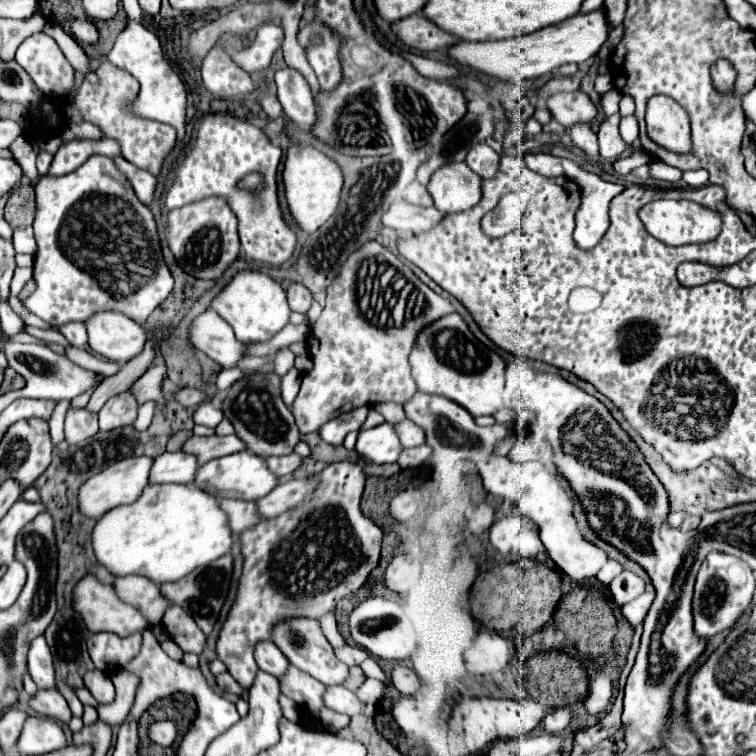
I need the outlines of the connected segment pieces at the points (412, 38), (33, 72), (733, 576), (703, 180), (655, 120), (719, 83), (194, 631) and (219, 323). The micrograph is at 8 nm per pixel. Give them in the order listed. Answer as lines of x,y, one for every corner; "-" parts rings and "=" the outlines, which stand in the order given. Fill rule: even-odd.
422,14
406,16
404,20
394,22
390,28
398,36
400,42
404,42
410,48
422,50
422,52
440,50
440,48
446,48
458,42
458,38
454,38
452,34
446,34
=
44,32
26,38
18,52
16,62
32,76
36,86
46,94
62,98
74,86
74,68
62,54
56,40
=
710,552
700,566
692,596
694,632
702,638
710,638
718,632
730,630
740,616
748,610
754,594
754,576
746,562
722,552
=
690,170
690,172
684,172
684,176
682,176
682,180
688,184
688,186
692,186
692,188
696,188
696,186
706,186
708,184
708,172
706,170
=
658,94
648,100
646,124
648,136
658,146
678,154
692,152
688,114
684,114
684,108
670,100
670,96
=
718,60
718,62
712,66
712,78
714,78
714,86
716,86
720,92
728,92
728,90
734,88
736,72
734,72
734,68
728,64
728,60
=
172,606
168,612
164,612
162,626
170,636
170,640
174,640
184,652
194,652
194,654
202,652
206,636
196,626
192,616
188,616
188,612
184,612
182,608
=
212,308
194,318
188,328
190,344
218,362
222,368
232,368
246,356
246,346
236,340
228,322
224,322

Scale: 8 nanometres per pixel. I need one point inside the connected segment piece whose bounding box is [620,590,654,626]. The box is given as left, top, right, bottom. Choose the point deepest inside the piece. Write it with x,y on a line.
634,612

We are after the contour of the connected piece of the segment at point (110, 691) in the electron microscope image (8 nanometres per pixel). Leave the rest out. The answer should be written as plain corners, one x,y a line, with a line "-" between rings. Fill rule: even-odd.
90,670
84,674
84,686
88,692
96,698
98,704
110,704
114,700
114,684
112,680
100,672
100,670

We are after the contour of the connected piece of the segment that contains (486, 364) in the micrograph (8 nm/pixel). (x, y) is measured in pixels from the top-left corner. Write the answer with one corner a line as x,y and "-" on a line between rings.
452,312
452,316
442,316
436,324
428,324
428,328
422,328
408,360
412,366
412,378
420,392
450,398
462,404
474,418
494,414
500,408
498,398
494,402
492,384
504,380
504,360
478,342
456,312

